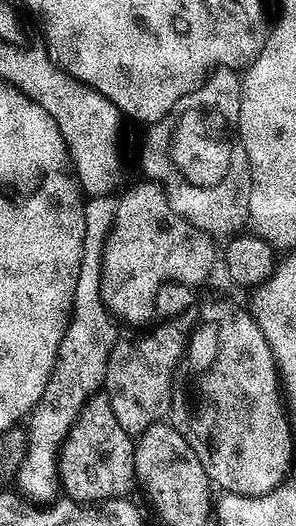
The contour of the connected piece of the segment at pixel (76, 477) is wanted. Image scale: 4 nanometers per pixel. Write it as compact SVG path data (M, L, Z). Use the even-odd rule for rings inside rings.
M98 392L89 399L89 403L85 405L71 432L68 437L65 438L65 443L59 451L59 484L61 488L65 488L69 494L68 497L72 501L79 502L82 504L100 504L102 502L108 502L110 498L124 498L130 492L129 489L134 489L135 486L135 475L133 473L133 447L135 445L134 439L127 432L123 432L123 428L119 428L119 420L115 420L115 412L111 412L111 400L105 395L104 392Z

